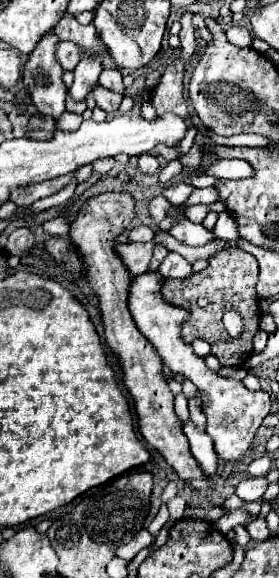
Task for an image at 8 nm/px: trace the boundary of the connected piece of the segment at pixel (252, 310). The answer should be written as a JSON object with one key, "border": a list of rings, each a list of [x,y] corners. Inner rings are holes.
{"border":[[[230,247],[214,255],[208,261],[208,267],[200,273],[194,273],[190,279],[166,279],[162,287],[162,295],[168,303],[192,311],[190,321],[186,321],[182,327],[182,339],[186,343],[192,343],[194,339],[204,339],[206,343],[210,343],[212,355],[216,355],[222,365],[240,367],[252,353],[252,339],[258,331],[258,323],[262,315],[258,305],[256,281],[258,281],[256,259],[246,251]],[[230,309],[238,311],[246,321],[246,331],[238,339],[232,339],[222,325],[222,315],[224,311]]]}

